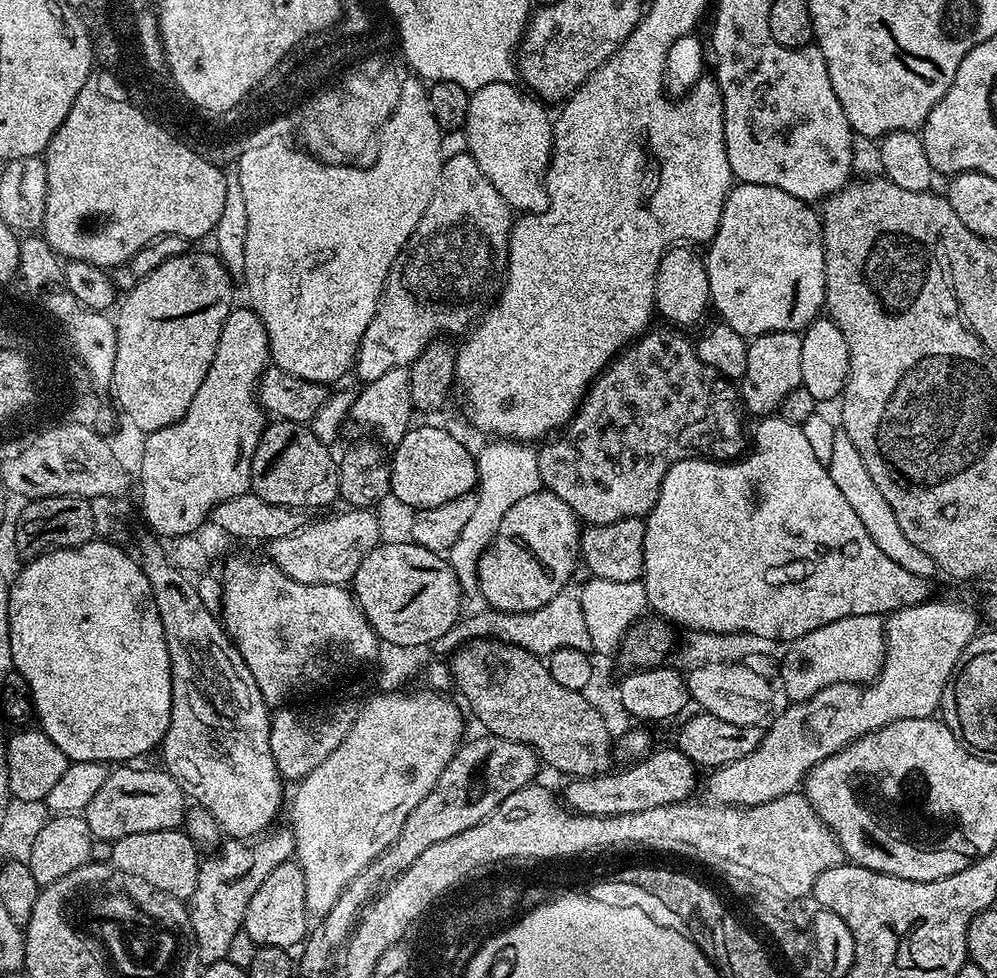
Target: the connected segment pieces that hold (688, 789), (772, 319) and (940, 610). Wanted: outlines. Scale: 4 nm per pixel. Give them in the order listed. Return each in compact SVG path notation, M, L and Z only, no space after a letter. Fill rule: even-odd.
M675 746L658 748L649 751L647 756L629 763L629 768L624 768L621 772L609 770L603 775L569 779L569 784L565 783L562 788L563 803L571 811L582 816L634 814L642 810L654 810L654 806L685 803L691 797L688 795L696 788L698 766Z
M741 184L728 189L728 197L722 210L722 218L714 238L707 245L706 265L709 276L709 294L711 307L720 311L719 319L734 329L739 336L755 338L771 332L799 332L821 315L824 303L824 237L822 235L822 220L811 203L794 198L794 194L786 194L786 190L778 190L774 186L758 186L757 184Z
M929 598L891 613L884 630L886 651L880 675L863 686L826 686L809 700L789 703L789 708L772 725L767 725L762 742L753 752L707 775L707 799L736 807L773 801L797 791L813 766L838 754L858 738L890 722L932 716L940 707L940 699L962 650L966 650L977 632L975 614L956 600Z

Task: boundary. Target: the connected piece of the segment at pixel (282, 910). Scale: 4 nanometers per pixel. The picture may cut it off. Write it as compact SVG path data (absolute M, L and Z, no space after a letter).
M289 862L274 869L270 878L266 878L262 886L258 886L254 898L250 898L250 906L246 906L246 918L242 931L250 934L250 938L254 938L257 946L292 950L304 944L310 931L308 919L310 919L310 913L306 906L304 875L299 864Z

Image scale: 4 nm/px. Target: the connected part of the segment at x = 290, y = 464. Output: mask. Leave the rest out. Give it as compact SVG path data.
M273 419L265 427L262 438L258 442L258 450L254 450L251 491L266 502L278 506L290 506L301 510L328 508L332 503L340 500L339 466L337 457L332 457L332 451L329 445L323 444L314 436L308 424Z

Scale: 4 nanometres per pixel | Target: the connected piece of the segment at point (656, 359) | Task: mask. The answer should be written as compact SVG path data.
M649 330L625 348L593 380L575 416L563 431L539 445L536 457L541 485L547 491L558 494L558 498L562 498L562 502L566 502L566 506L570 506L585 525L609 524L635 516L647 517L654 502L658 502L660 487L670 466L677 462L674 440L678 428L702 412L701 366L694 358L695 343L679 336L679 331L670 331L674 332Z

